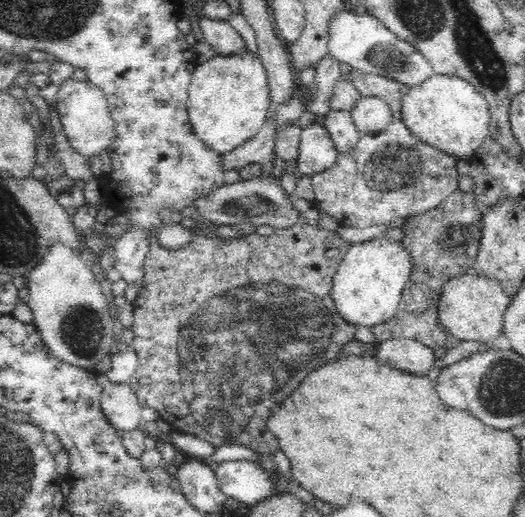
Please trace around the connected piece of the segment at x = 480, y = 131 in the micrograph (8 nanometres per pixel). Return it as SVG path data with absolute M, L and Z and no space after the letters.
M433 75L419 86L411 87L402 98L401 120L417 139L450 158L469 161L489 137L490 111L487 99L477 89L457 75Z

